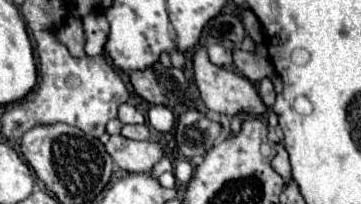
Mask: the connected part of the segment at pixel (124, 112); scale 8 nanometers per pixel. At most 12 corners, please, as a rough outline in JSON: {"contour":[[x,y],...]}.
{"contour":[[133,105],[119,107],[121,123],[145,123],[145,117]]}

